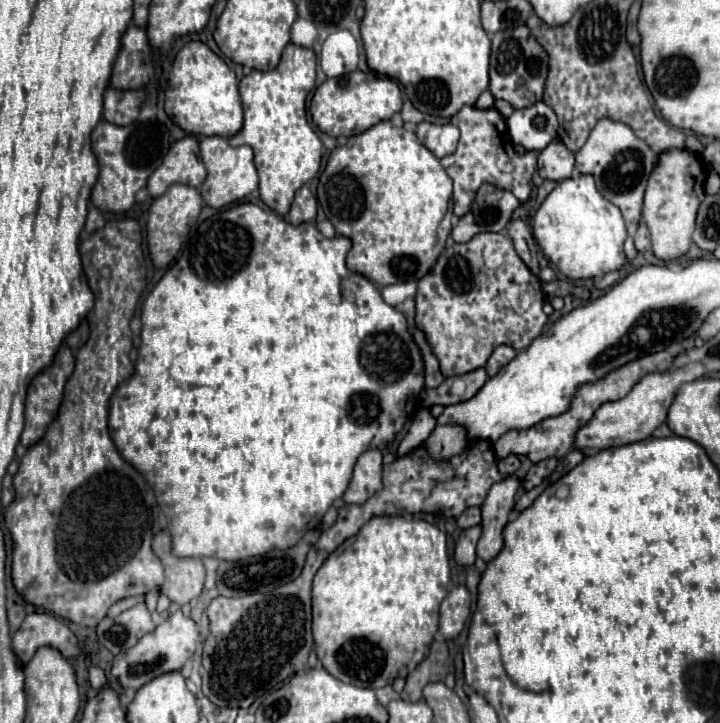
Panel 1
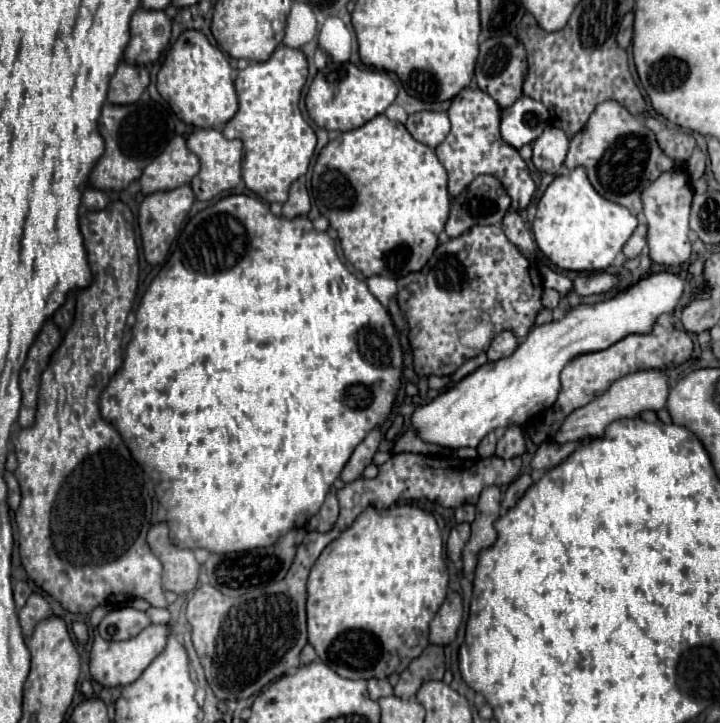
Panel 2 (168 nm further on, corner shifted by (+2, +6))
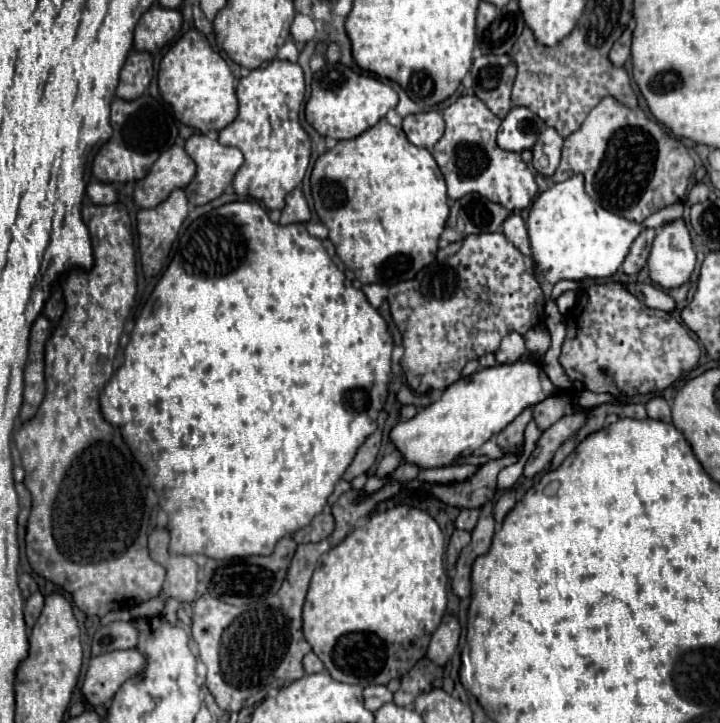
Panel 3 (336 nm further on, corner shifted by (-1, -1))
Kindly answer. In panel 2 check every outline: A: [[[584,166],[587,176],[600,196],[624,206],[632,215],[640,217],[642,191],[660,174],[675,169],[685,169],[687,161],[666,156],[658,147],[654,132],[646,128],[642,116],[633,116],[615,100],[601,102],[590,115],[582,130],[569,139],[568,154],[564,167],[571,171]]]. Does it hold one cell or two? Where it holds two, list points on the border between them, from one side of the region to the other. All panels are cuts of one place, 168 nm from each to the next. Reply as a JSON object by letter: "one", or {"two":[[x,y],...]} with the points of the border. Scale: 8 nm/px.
{"A":"one"}

